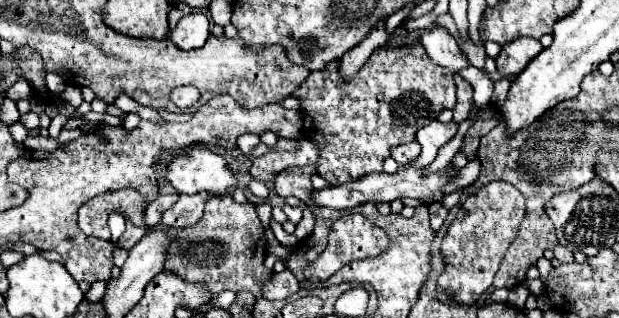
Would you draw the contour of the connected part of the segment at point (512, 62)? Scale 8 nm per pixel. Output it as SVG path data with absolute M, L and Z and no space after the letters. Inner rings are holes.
M520 38L506 46L496 58L496 68L502 76L518 76L528 62L542 52L542 44L536 38Z

